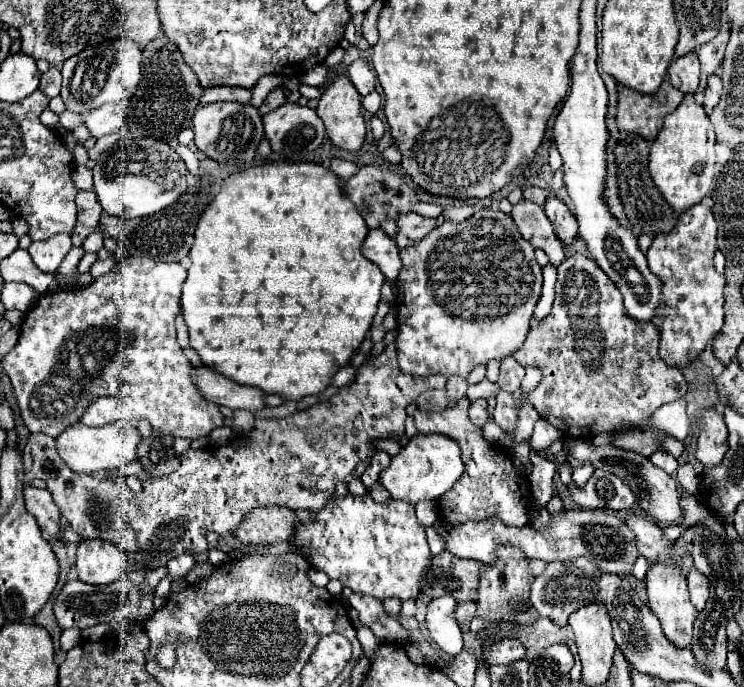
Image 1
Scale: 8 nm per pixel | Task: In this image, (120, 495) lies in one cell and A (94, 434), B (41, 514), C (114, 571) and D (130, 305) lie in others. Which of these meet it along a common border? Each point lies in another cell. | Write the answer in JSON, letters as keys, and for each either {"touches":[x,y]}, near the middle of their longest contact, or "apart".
{"A":{"touches":[77,472]},"B":{"touches":[54,501]},"C":{"touches":[107,541]},"D":{"touches":[44,433]}}

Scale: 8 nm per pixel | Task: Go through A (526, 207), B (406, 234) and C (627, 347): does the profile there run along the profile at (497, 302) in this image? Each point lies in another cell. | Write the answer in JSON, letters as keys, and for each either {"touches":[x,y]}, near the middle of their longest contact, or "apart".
{"A":{"touches":[520,234]},"B":{"touches":[418,240]},"C":{"touches":[520,347]}}

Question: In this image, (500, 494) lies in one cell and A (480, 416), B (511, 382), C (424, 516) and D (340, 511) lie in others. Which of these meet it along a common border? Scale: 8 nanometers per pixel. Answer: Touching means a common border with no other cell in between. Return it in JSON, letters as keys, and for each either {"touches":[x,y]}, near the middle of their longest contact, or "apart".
{"A":{"touches":[469,417]},"B":"apart","C":{"touches":[437,509]},"D":"apart"}

